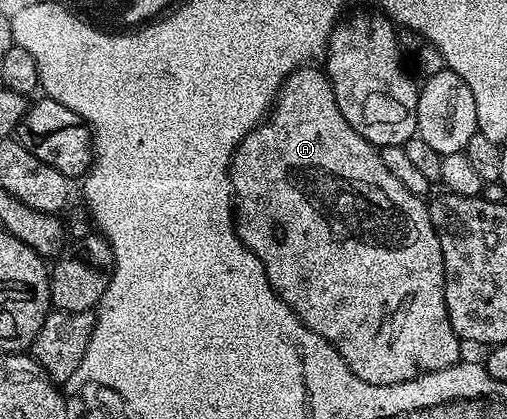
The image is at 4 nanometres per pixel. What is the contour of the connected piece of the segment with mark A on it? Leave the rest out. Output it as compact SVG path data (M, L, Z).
M306 66L298 68L287 77L267 118L251 129L233 152L233 160L229 164L229 177L235 193L237 236L253 251L255 258L263 262L263 270L267 274L269 285L308 328L315 330L315 334L327 338L327 342L336 346L347 366L359 378L363 378L363 382L372 384L407 382L416 376L443 370L462 359L463 344L453 333L445 305L443 250L439 250L439 238L431 222L429 205L422 197L411 194L411 190L407 190L407 186L403 186L403 182L399 182L399 178L395 178L395 174L387 170L375 145L364 140L350 126L347 118L343 118L333 93L333 83L322 69L320 72L317 66Z

